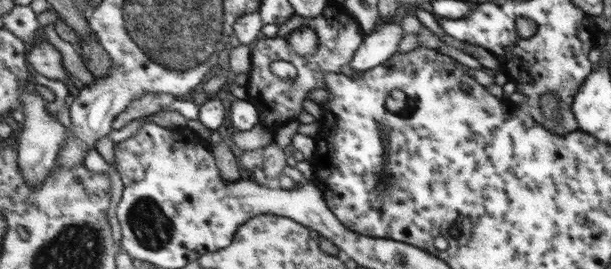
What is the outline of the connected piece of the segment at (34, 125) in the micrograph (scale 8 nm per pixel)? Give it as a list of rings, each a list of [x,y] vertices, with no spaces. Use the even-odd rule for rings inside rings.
[[[37,91],[33,93],[25,92],[23,96],[23,106],[21,110],[25,114],[24,130],[21,132],[20,150],[21,150],[21,170],[29,182],[29,186],[33,188],[41,188],[43,182],[47,182],[49,174],[53,174],[53,168],[58,164],[58,158],[61,149],[65,147],[67,139],[69,139],[69,130],[59,122],[56,114],[52,114],[47,110],[49,103]]]

